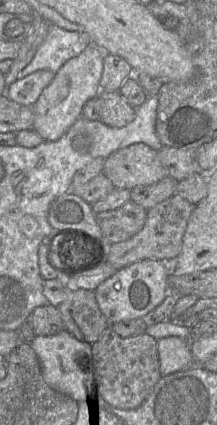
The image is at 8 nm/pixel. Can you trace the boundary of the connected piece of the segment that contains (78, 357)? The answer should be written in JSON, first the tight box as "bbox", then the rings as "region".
{"bbox":[30,329,93,403],"region":[[[63,329],[50,336],[35,336],[30,346],[39,360],[41,374],[47,386],[77,403],[82,403],[89,397],[93,387],[89,344],[76,339]]]}

